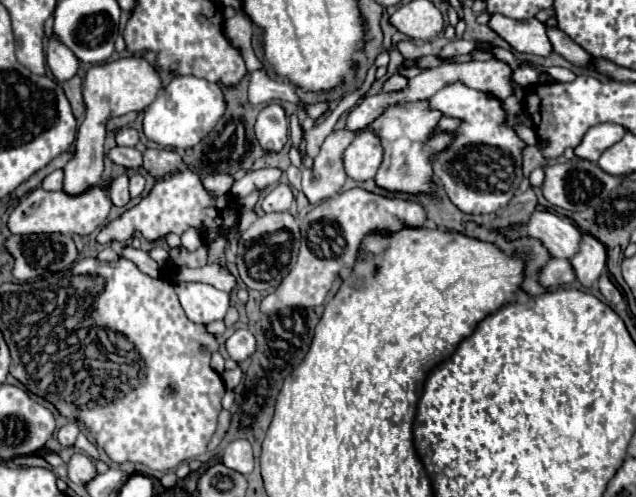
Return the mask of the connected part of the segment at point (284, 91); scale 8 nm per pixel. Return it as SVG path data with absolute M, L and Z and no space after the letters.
M264 69L248 71L248 77L250 77L250 83L248 83L248 101L252 105L272 103L276 99L294 99L294 101L298 101L296 91L294 91L292 85L288 85L286 81L270 79Z

